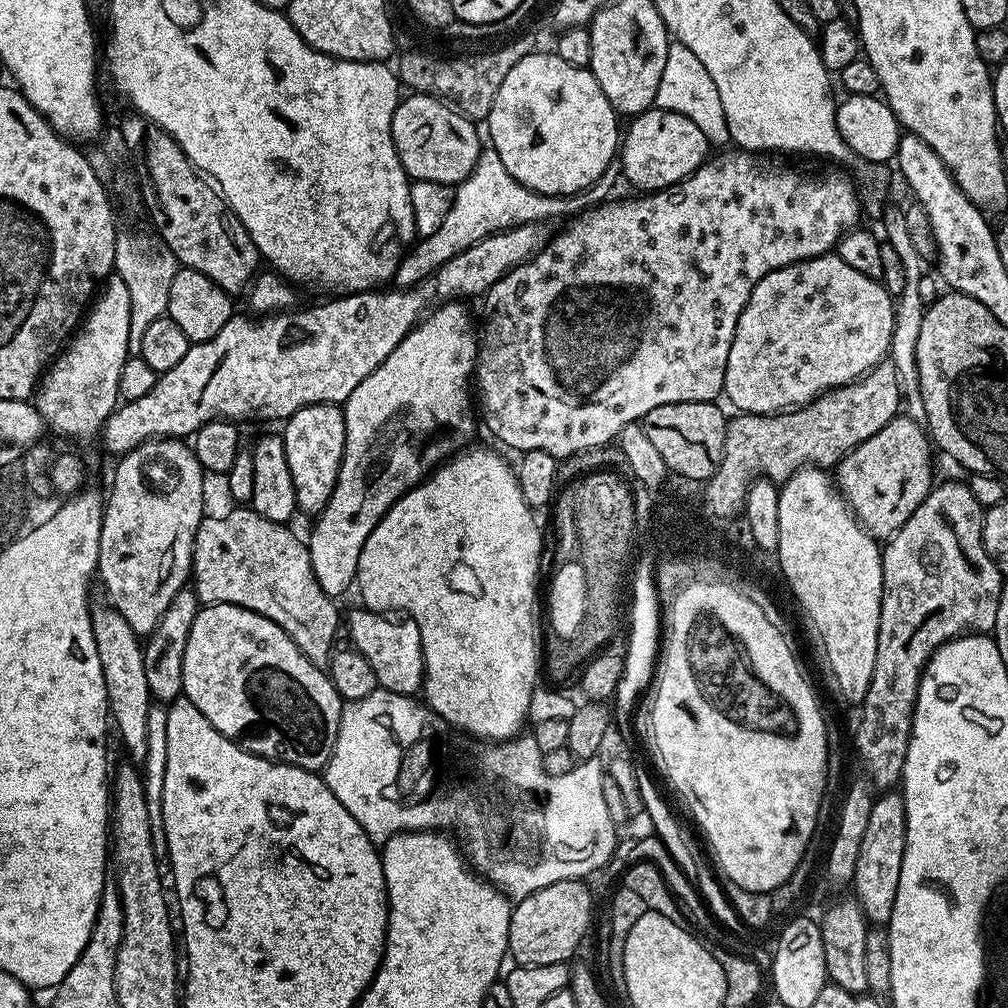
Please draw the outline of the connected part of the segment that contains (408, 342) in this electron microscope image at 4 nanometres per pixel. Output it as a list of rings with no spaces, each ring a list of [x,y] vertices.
[[[444,302],[439,305],[435,310],[429,311],[427,315],[421,319],[420,323],[416,325],[416,327],[409,330],[406,334],[406,338],[402,338],[402,342],[398,342],[398,346],[394,346],[394,354],[390,354],[390,358],[386,358],[386,362],[382,362],[378,366],[378,370],[374,370],[367,376],[366,378],[362,378],[362,382],[358,382],[358,386],[354,386],[354,394],[350,394],[350,398],[344,401],[342,405],[342,411],[344,414],[344,425],[346,426],[346,442],[344,443],[344,457],[342,458],[342,462],[340,463],[340,473],[338,474],[338,478],[336,479],[336,485],[334,486],[334,490],[330,494],[330,498],[328,499],[328,505],[322,509],[320,513],[315,517],[316,525],[312,528],[312,537],[307,537],[306,543],[308,546],[308,553],[310,554],[310,562],[314,566],[314,574],[318,578],[318,586],[322,586],[322,590],[328,596],[333,598],[339,598],[340,595],[343,594],[344,591],[347,590],[348,587],[353,587],[356,584],[356,571],[358,570],[358,558],[362,554],[362,546],[366,546],[366,538],[368,535],[374,530],[374,526],[382,519],[382,517],[390,510],[390,506],[394,506],[394,502],[398,502],[405,496],[411,488],[415,488],[417,484],[420,483],[421,480],[425,479],[435,469],[437,466],[444,463],[445,460],[457,455],[465,446],[471,445],[473,443],[472,435],[476,432],[476,424],[478,428],[478,416],[472,413],[472,404],[474,408],[474,373],[476,371],[476,358],[478,355],[478,328],[472,325],[472,316],[467,312],[466,309],[463,308],[463,303],[460,302]]]

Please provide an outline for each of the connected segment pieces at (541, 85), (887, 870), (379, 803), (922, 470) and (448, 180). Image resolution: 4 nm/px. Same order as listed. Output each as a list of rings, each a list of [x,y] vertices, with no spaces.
[[[552,50],[531,52],[506,74],[486,118],[488,136],[492,139],[490,146],[498,158],[502,158],[510,175],[518,178],[522,186],[551,196],[569,196],[586,190],[602,178],[607,168],[613,167],[622,143],[622,124],[620,128],[619,122],[618,113],[610,106],[606,94],[602,94],[602,86],[598,86],[591,67],[570,66],[570,62],[558,58]]]
[[[888,790],[872,801],[866,834],[862,834],[862,850],[858,850],[858,862],[851,887],[856,888],[854,899],[859,902],[869,925],[887,925],[894,914],[894,898],[898,898],[898,874],[902,874],[902,854],[906,850],[906,806],[903,795]]]
[[[379,686],[374,694],[366,694],[361,700],[349,700],[340,709],[340,725],[338,738],[334,746],[334,754],[330,754],[330,762],[322,770],[326,786],[350,810],[354,822],[362,826],[362,830],[371,836],[373,841],[383,842],[391,836],[399,836],[401,832],[414,832],[412,824],[432,824],[432,808],[395,808],[397,797],[388,793],[396,784],[400,770],[405,767],[403,750],[406,746],[418,742],[420,736],[429,731],[428,716],[430,712],[419,699],[403,696]]]
[[[897,414],[874,434],[874,438],[850,450],[835,465],[834,479],[840,494],[870,535],[877,538],[895,536],[927,498],[934,487],[932,452],[934,444],[925,425],[907,414]]]
[[[427,94],[405,95],[396,105],[392,115],[392,141],[404,171],[412,180],[442,182],[453,186],[462,183],[470,174],[470,170],[474,170],[482,151],[482,143],[480,144],[480,136],[476,133],[476,128],[477,125],[453,105]]]

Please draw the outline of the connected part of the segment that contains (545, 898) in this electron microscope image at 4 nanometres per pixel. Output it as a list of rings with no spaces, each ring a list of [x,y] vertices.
[[[579,879],[558,881],[515,901],[508,931],[508,951],[516,964],[563,964],[571,961],[592,920],[592,896],[584,884]]]

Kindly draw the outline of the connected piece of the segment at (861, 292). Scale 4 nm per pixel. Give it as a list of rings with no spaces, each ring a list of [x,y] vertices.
[[[837,254],[815,256],[813,260],[800,260],[797,264],[774,270],[770,274],[766,274],[754,286],[754,290],[738,318],[738,326],[734,330],[734,342],[730,342],[730,358],[726,358],[723,395],[728,396],[729,402],[736,407],[736,410],[754,416],[771,416],[774,412],[786,412],[793,408],[799,408],[801,404],[808,404],[816,397],[821,396],[823,392],[829,392],[832,388],[841,388],[844,384],[853,384],[861,376],[865,376],[870,369],[885,363],[892,351],[895,321],[894,298],[886,291],[883,283],[879,279],[872,279],[866,274],[854,270]]]

